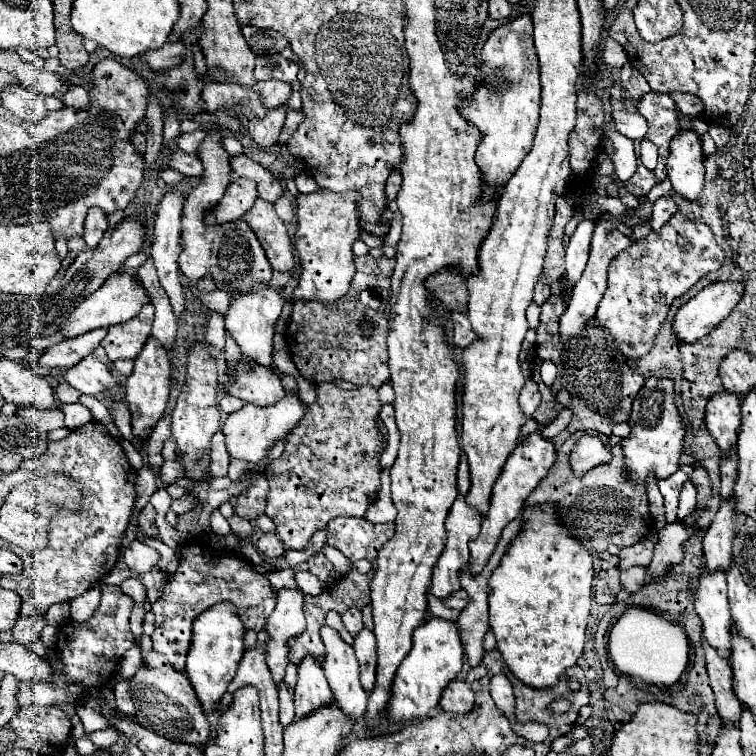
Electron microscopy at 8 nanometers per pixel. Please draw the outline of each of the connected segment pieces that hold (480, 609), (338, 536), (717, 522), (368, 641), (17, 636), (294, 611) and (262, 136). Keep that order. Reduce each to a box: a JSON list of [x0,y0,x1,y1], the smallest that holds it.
[[458,517,522,667],[328,517,394,563],[704,501,744,571],[354,629,376,693],[12,615,46,645],[264,589,306,687],[248,105,288,149]]

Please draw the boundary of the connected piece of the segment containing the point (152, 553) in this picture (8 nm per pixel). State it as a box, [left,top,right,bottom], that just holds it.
[124,541,158,573]

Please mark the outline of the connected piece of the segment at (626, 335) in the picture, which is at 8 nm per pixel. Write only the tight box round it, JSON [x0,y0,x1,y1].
[596,213,724,359]

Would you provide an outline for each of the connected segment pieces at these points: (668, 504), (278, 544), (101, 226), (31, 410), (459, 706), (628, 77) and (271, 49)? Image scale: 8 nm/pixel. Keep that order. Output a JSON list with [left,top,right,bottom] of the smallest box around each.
[[658,471,688,523],[256,533,284,559],[84,207,108,249],[18,405,64,431],[440,681,474,715],[620,63,650,99],[242,25,290,55]]

